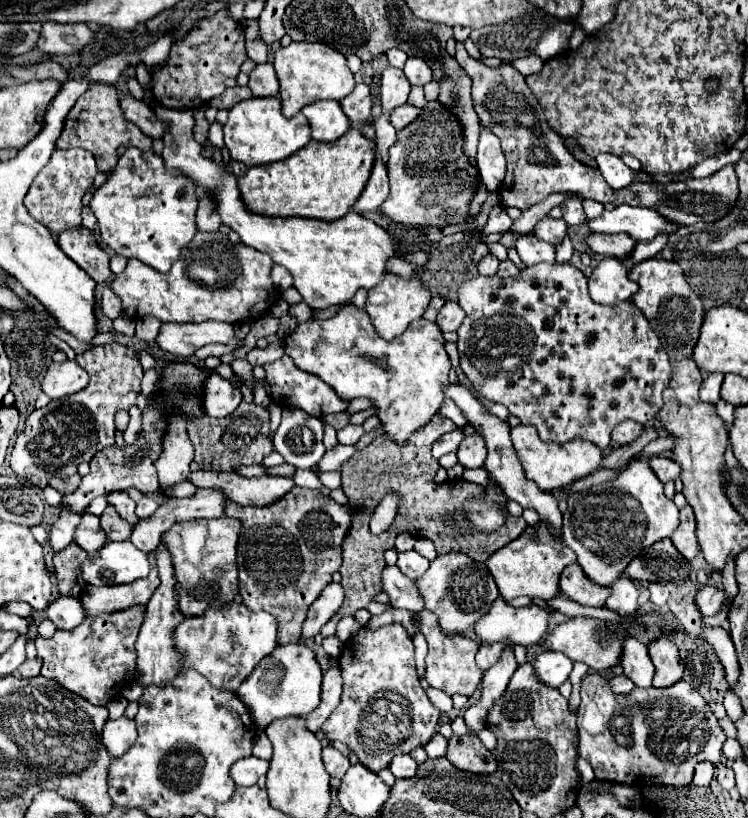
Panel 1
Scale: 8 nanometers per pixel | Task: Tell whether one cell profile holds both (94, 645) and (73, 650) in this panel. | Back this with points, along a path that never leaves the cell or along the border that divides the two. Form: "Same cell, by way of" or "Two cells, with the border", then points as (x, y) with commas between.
Same cell, by way of (83, 646)

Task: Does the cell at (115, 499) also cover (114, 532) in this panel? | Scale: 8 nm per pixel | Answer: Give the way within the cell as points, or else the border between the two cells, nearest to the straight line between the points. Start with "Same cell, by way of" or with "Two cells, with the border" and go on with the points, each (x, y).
Two cells, with the border (109, 505), (115, 508), (115, 510), (119, 513), (119, 516), (122, 516), (125, 520), (127, 520), (129, 524), (131, 524), (131, 526), (133, 526)

